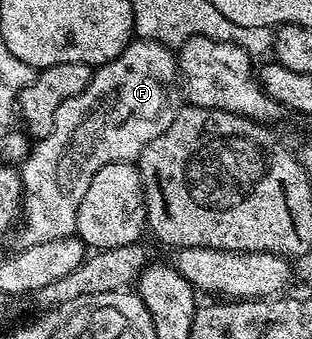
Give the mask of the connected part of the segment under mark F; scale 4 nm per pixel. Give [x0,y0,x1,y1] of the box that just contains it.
[17,38,176,247]

